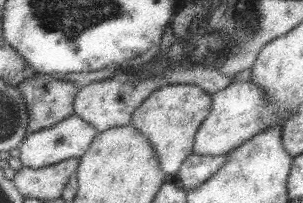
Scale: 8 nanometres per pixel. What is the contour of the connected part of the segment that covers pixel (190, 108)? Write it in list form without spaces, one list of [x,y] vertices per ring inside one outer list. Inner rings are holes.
[[[169,84],[153,90],[132,113],[130,123],[153,146],[159,167],[175,178],[182,163],[193,151],[194,135],[201,121],[210,112],[210,94],[196,85]]]

